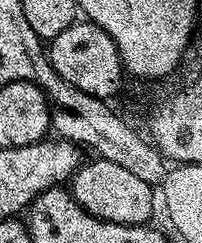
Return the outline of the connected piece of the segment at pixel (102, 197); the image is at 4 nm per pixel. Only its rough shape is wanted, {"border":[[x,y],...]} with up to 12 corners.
{"border":[[99,158],[70,191],[90,215],[148,224],[153,185]]}

